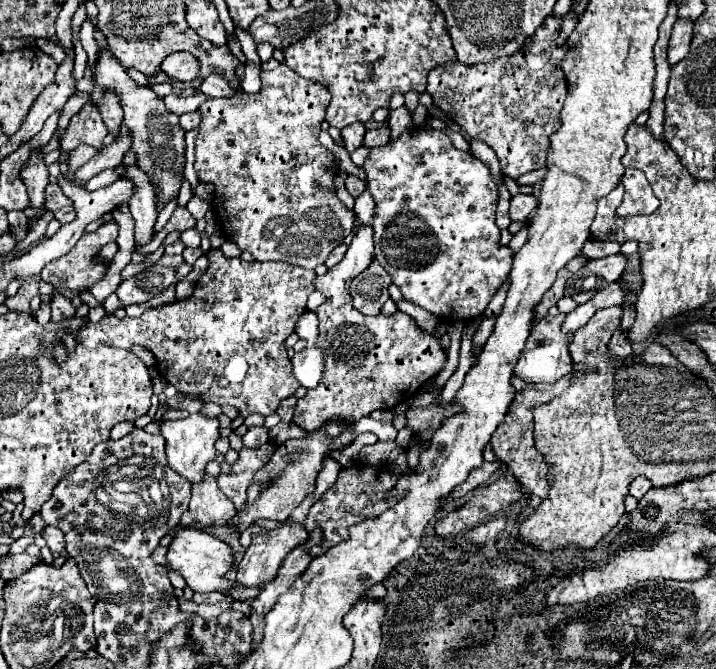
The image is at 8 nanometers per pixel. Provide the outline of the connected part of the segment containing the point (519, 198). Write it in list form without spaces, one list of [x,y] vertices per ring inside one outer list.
[[[526,194],[512,196],[512,200],[510,200],[510,212],[508,212],[510,220],[512,222],[524,222],[532,214],[532,210],[536,208],[536,204],[538,204],[538,200],[532,194],[530,196],[526,196]]]

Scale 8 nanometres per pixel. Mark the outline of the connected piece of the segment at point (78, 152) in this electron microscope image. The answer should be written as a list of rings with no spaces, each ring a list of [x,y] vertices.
[[[80,144],[78,148],[74,148],[70,152],[70,160],[68,160],[68,180],[74,180],[76,168],[84,166],[96,154],[98,154],[98,150],[94,146],[88,146],[88,144]]]

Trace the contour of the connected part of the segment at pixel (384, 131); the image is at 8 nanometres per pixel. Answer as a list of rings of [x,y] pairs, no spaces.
[[[382,126],[382,128],[378,128],[378,130],[368,130],[368,132],[364,134],[362,146],[370,146],[370,148],[374,148],[374,146],[384,146],[384,144],[388,144],[388,140],[390,140],[390,130],[388,130],[386,126]]]

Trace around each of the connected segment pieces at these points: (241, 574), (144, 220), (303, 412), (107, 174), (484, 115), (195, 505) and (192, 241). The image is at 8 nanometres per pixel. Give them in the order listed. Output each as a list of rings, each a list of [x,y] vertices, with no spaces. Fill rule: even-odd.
[[[282,522],[266,534],[252,534],[252,544],[238,564],[236,578],[248,586],[266,586],[278,574],[284,558],[306,538],[306,528],[290,522]]]
[[[126,166],[122,176],[132,180],[134,184],[134,192],[128,200],[128,206],[136,222],[136,244],[148,244],[154,236],[154,224],[156,224],[154,190],[148,182],[148,176],[144,176],[144,172],[140,172],[138,166]]]
[[[358,224],[354,240],[342,262],[328,268],[324,276],[314,278],[314,288],[326,294],[326,302],[316,310],[320,318],[320,348],[326,354],[326,370],[320,384],[298,400],[292,422],[304,430],[320,428],[326,418],[360,420],[380,408],[390,408],[410,400],[426,380],[436,376],[446,364],[446,352],[440,340],[416,332],[416,324],[402,312],[392,316],[364,316],[352,306],[350,282],[374,260],[372,228]]]
[[[105,169],[93,178],[91,178],[85,185],[84,188],[89,192],[98,190],[100,188],[104,188],[117,179],[119,179],[119,175],[115,172],[114,169]]]
[[[548,16],[544,24],[512,56],[500,56],[486,64],[466,66],[452,62],[436,66],[428,74],[426,92],[460,128],[486,142],[498,156],[500,168],[518,178],[530,170],[546,168],[548,136],[560,128],[560,110],[566,98],[566,80],[560,68],[568,46],[558,46],[560,18]]]
[[[204,474],[200,482],[192,484],[190,512],[202,526],[226,526],[226,520],[232,518],[234,504],[222,494],[216,478]]]
[[[189,229],[181,233],[180,240],[186,247],[198,248],[201,244],[201,236],[197,229]]]

